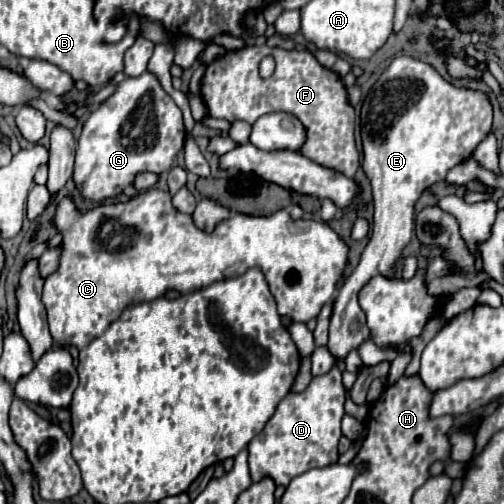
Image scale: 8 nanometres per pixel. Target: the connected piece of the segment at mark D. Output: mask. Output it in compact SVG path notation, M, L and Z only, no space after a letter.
M338 368L312 378L304 392L290 392L286 398L282 398L264 430L248 444L252 482L272 478L274 484L286 486L294 476L304 474L308 468L322 468L336 462L336 446L342 436L340 420L344 416L344 400L346 388L342 384L342 370Z

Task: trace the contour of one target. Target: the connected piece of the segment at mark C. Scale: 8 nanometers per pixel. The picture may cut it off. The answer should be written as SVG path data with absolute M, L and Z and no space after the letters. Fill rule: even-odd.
M150 188L150 190L146 190L146 192L140 192L136 198L128 200L128 202L100 204L100 206L96 206L96 208L90 208L90 210L84 212L84 214L78 212L78 208L76 208L76 204L74 204L72 198L62 198L62 200L58 202L58 206L56 206L54 224L56 224L56 226L62 230L62 234L64 234L64 240L62 240L64 252L62 252L60 268L58 268L54 274L50 274L50 276L46 278L44 292L42 292L42 302L44 302L46 312L48 312L48 324L50 324L50 334L52 334L52 338L54 338L54 344L56 344L56 346L64 346L64 348L68 348L68 346L84 348L86 344L90 344L90 340L94 340L96 336L100 336L100 334L106 330L106 326L110 326L110 322L118 320L120 314L122 314L128 306L138 304L138 302L146 302L146 300L154 300L154 298L162 296L168 288L174 288L174 290L178 290L178 292L192 292L192 290L206 288L206 286L210 286L212 282L218 282L220 278L232 278L234 274L236 274L236 276L238 276L238 274L244 274L248 268L256 268L256 266L262 268L262 272L264 272L264 276L266 276L266 280L268 280L268 286L270 286L272 296L276 298L280 316L284 316L284 318L288 316L292 322L294 322L294 320L296 320L296 322L308 322L308 320L312 320L312 318L316 318L316 316L320 314L320 310L322 310L324 304L328 304L328 302L334 300L334 296L336 296L336 284L344 278L344 272L346 272L346 268L348 268L348 254L350 254L348 244L346 244L328 224L316 222L316 220L302 220L302 218L300 218L300 220L294 220L286 210L278 210L278 212L274 212L274 214L270 214L270 216L234 214L234 216L230 216L228 220L224 220L212 234L206 234L206 232L202 232L202 230L198 230L198 228L194 226L190 214L182 214L182 212L178 212L178 210L172 206L168 192L158 190L158 188ZM104 222L114 224L114 230L112 230L112 234L108 236L106 242L102 240L102 224L104 224Z

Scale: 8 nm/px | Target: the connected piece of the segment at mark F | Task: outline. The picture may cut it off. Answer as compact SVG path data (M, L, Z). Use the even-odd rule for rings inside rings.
M266 44L226 52L222 58L206 66L206 74L202 78L202 98L214 118L224 118L228 122L246 120L252 124L268 112L294 114L306 130L306 142L302 146L302 154L306 158L344 172L346 176L354 176L358 170L360 160L354 144L356 114L348 102L346 86L336 72L320 66L310 52L288 52ZM268 54L274 56L276 70L270 78L262 78L258 74L258 64Z

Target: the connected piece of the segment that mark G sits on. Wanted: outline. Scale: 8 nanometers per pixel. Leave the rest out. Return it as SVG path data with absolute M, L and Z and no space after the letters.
M144 72L138 78L126 78L84 122L76 148L74 184L82 198L94 204L118 198L138 174L168 172L184 146L184 136L182 110L162 90L156 76Z

